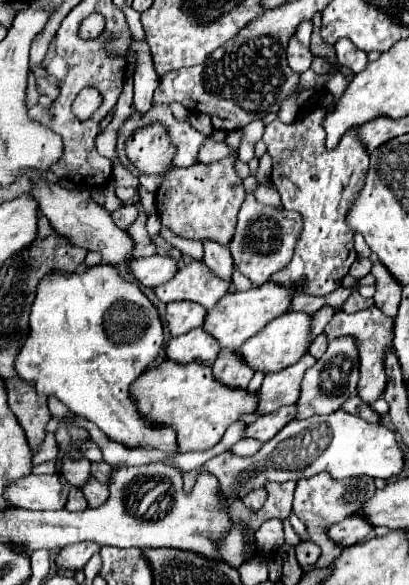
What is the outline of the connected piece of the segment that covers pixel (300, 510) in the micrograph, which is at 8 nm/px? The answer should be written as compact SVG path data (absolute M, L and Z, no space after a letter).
M319 473L307 479L299 479L297 481L297 489L295 489L295 501L293 501L293 513L307 525L307 535L309 539L321 547L321 557L317 561L315 567L327 567L329 563L333 563L333 559L337 559L345 547L335 545L327 531L331 525L343 521L345 517L349 517L351 513L355 513L367 499L371 499L371 495L375 495L377 487L373 485L375 479L371 477L361 477L359 481L355 481L353 485L349 481L337 481L331 479L331 475L327 473Z

